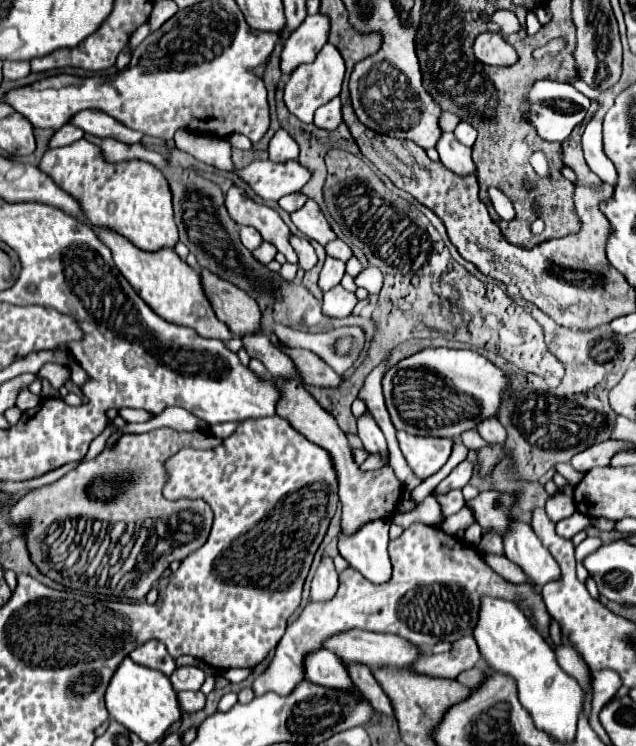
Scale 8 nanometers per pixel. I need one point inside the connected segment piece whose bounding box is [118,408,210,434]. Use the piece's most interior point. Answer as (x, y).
(177, 418)

